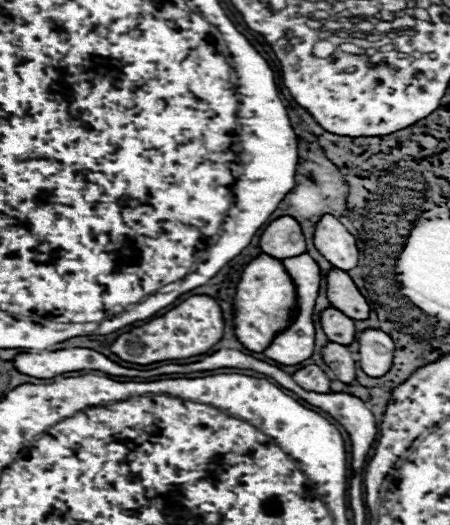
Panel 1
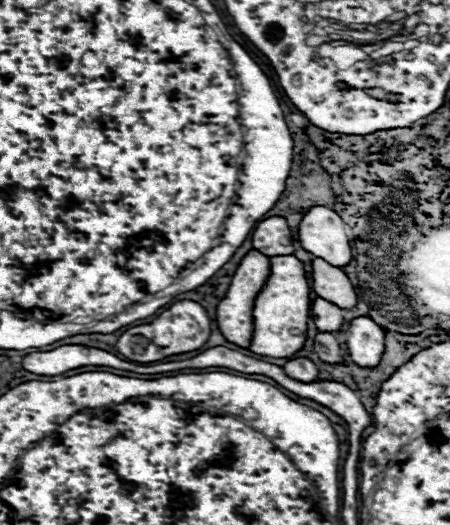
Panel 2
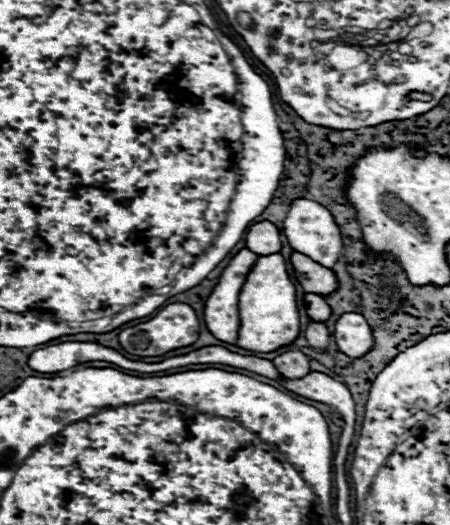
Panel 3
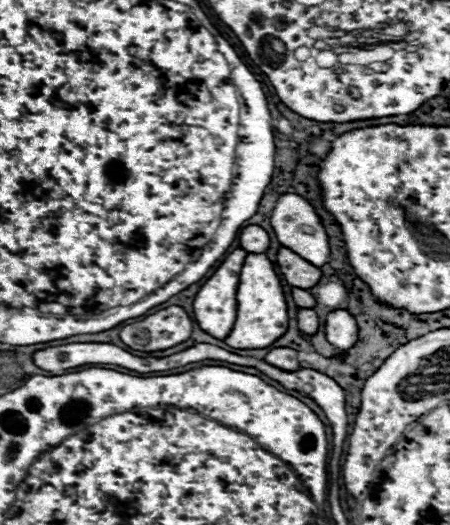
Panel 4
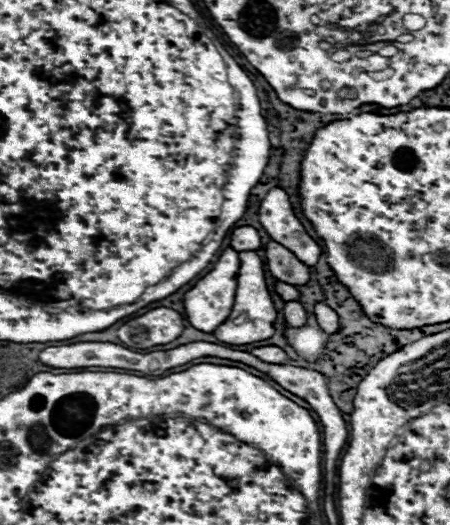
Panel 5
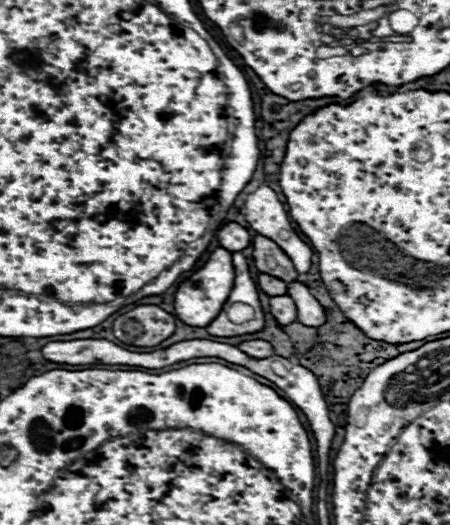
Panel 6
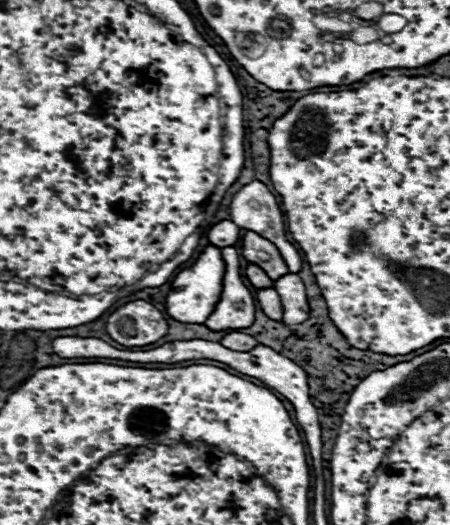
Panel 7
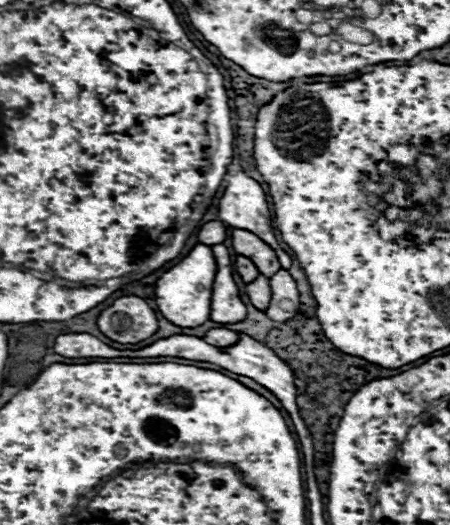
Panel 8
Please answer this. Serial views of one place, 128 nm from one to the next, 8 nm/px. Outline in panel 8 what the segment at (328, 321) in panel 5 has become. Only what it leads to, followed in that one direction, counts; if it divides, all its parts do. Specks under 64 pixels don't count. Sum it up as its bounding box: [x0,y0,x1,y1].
[266,270,300,322]

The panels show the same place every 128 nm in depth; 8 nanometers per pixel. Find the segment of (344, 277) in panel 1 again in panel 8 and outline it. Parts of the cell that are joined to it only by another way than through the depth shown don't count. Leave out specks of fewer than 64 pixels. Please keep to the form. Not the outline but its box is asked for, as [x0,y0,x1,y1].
[232,228,282,278]

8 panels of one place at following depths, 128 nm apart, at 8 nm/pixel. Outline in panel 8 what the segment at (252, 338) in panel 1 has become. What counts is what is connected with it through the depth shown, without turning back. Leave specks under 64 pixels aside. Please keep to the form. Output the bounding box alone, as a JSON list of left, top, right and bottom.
[156,244,216,328]

